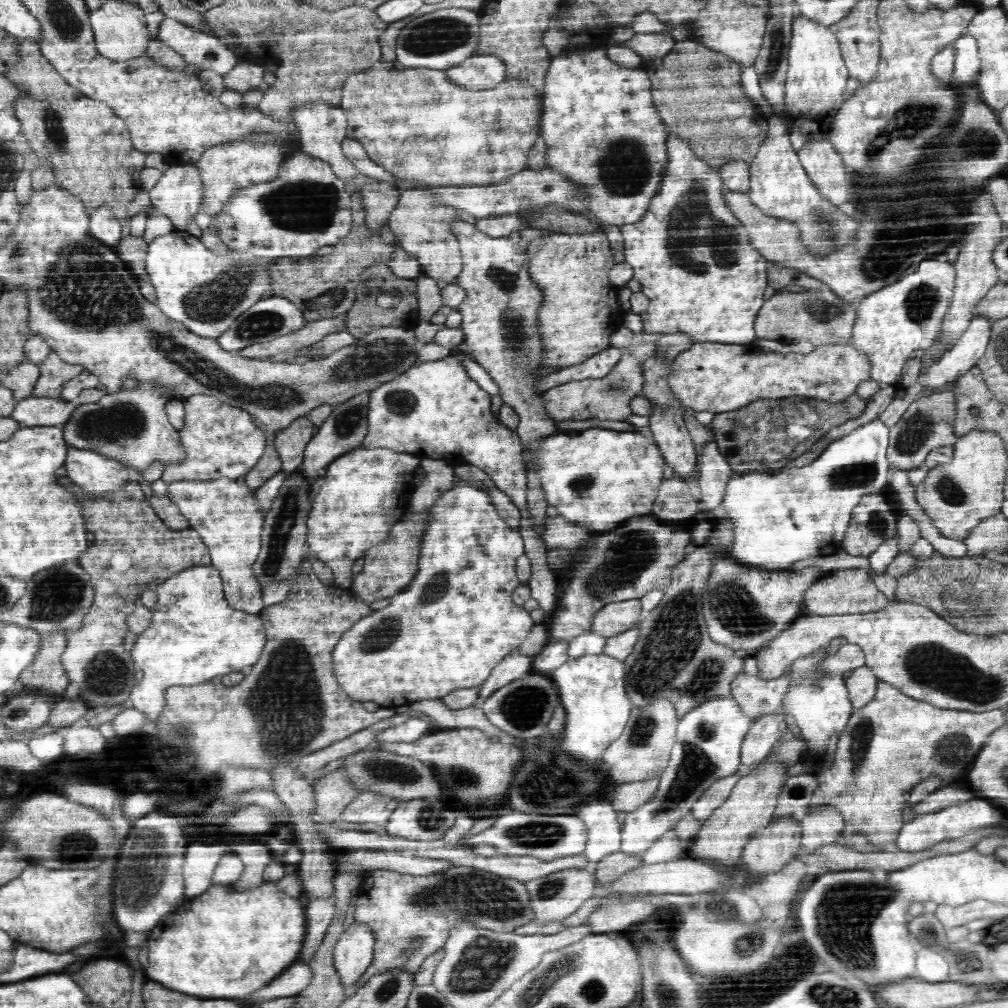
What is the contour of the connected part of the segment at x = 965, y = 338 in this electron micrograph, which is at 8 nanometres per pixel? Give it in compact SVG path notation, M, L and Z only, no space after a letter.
M974 317L968 325L968 329L964 332L964 335L957 341L957 344L936 362L934 362L929 368L927 368L919 376L920 384L925 388L936 388L936 386L942 386L948 384L950 386L958 377L966 374L968 370L971 370L977 363L984 357L986 348L990 344L991 340L992 324L986 320L986 317Z

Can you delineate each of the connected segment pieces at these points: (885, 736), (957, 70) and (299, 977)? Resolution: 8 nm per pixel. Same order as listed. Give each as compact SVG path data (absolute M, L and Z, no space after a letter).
M878 679L878 688L874 698L862 708L854 709L843 732L838 739L838 750L834 752L834 764L830 770L820 772L820 760L806 760L810 766L810 775L818 778L820 786L814 790L809 810L820 810L826 805L834 807L843 815L847 824L854 824L862 835L868 836L876 844L877 852L884 852L886 844L897 844L897 836L904 826L904 810L908 801L906 790L914 788L918 782L932 774L940 776L960 776L968 764L972 764L981 746L995 730L1006 725L1005 709L988 712L967 710L948 710L932 706L922 700L902 694L897 687Z
M972 35L960 36L952 42L954 45L954 80L960 83L970 82L980 72L981 60L976 39Z
M298 961L289 966L276 976L270 984L266 984L264 988L260 988L256 994L248 996L248 1000L256 1000L256 1003L275 998L295 997L298 992L302 992L304 988L310 984L310 978L314 976L311 972L310 965L306 962Z

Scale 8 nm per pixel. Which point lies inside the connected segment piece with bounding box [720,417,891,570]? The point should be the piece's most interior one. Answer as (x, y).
(804, 512)

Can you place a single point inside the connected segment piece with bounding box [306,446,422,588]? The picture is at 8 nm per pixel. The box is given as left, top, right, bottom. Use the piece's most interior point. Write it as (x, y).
(366, 491)

